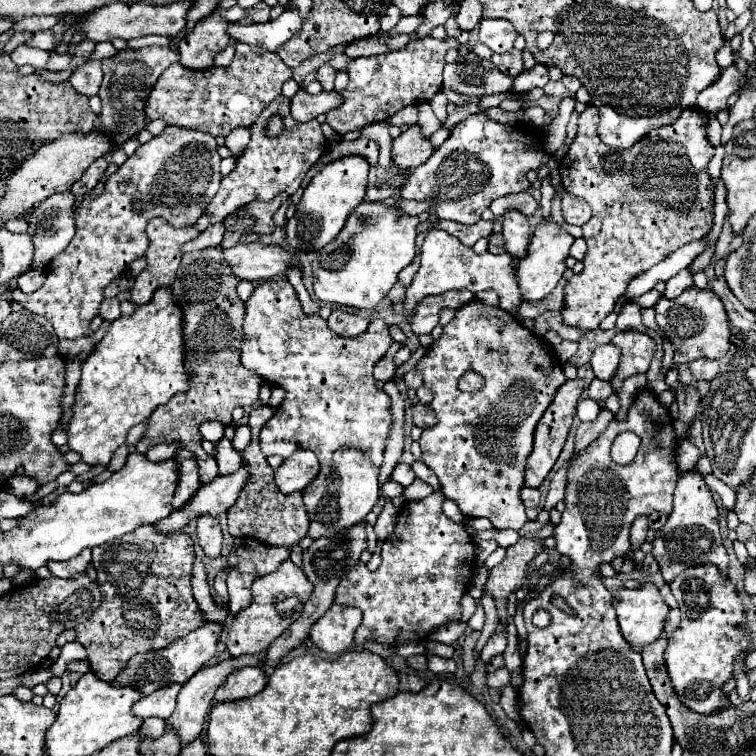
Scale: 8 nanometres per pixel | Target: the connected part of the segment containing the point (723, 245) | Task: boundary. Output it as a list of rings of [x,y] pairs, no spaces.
[[[725,219],[721,237],[719,237],[717,245],[715,245],[715,257],[713,257],[713,259],[717,261],[717,259],[721,259],[721,257],[727,257],[729,253],[733,253],[733,251],[741,245],[741,241],[743,241],[743,237],[741,237],[741,235],[733,235],[731,223],[729,223],[729,219]]]

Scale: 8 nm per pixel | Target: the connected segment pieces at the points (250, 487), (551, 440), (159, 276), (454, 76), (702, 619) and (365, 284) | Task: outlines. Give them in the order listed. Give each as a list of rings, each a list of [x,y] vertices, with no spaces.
[[[261,451],[247,455],[247,463],[251,471],[249,483],[243,487],[231,511],[227,511],[229,533],[233,537],[251,537],[269,545],[297,545],[309,531],[309,517],[301,501],[301,493],[283,495],[275,487],[273,469]]]
[[[573,379],[573,381],[565,381],[559,391],[557,391],[557,399],[553,399],[553,403],[549,405],[549,411],[545,411],[545,415],[541,417],[537,431],[535,431],[535,443],[533,443],[533,453],[527,459],[527,471],[525,471],[525,485],[527,487],[539,487],[543,483],[543,479],[547,477],[547,473],[553,469],[563,443],[567,439],[573,415],[577,411],[577,401],[583,393],[583,381],[581,379]]]
[[[153,219],[149,225],[147,225],[147,235],[151,239],[151,245],[149,245],[149,251],[147,251],[147,267],[141,271],[141,275],[135,279],[135,287],[131,289],[131,295],[133,295],[133,305],[145,305],[151,301],[155,289],[163,287],[163,285],[171,285],[175,281],[175,273],[179,269],[179,263],[181,263],[181,247],[183,243],[191,241],[193,237],[197,237],[201,231],[195,227],[195,225],[187,225],[183,229],[175,229],[173,225],[169,225],[165,219]]]
[[[479,59],[473,63],[461,61],[445,65],[443,87],[451,87],[461,95],[485,97],[493,93],[505,93],[513,87],[513,77],[503,75],[491,61]]]
[[[711,563],[681,571],[671,583],[679,609],[683,613],[681,629],[669,637],[665,663],[679,699],[697,713],[713,713],[729,705],[723,685],[733,677],[735,657],[749,647],[749,631],[745,629],[745,605],[735,591],[735,583],[721,575]]]
[[[363,201],[349,215],[341,233],[313,261],[315,295],[319,301],[357,309],[375,307],[395,285],[397,275],[415,257],[419,217],[409,217],[385,201]]]

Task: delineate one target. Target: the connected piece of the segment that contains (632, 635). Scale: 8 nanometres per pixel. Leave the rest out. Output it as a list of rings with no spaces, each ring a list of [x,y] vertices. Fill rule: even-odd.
[[[643,583],[637,589],[617,589],[617,591],[613,591],[613,607],[617,611],[619,629],[621,629],[623,637],[625,637],[625,641],[633,649],[641,649],[643,645],[653,643],[655,639],[661,637],[661,633],[663,633],[663,621],[665,621],[665,615],[669,613],[669,605],[659,595],[657,585]]]

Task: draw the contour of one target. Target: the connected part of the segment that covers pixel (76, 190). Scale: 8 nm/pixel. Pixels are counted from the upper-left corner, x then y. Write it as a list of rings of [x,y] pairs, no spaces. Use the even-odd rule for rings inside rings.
[[[105,157],[97,159],[95,163],[91,163],[91,167],[83,173],[83,177],[71,187],[71,193],[77,195],[77,197],[83,197],[85,193],[89,193],[101,181],[101,177],[103,177],[107,167],[109,167],[109,161]]]

